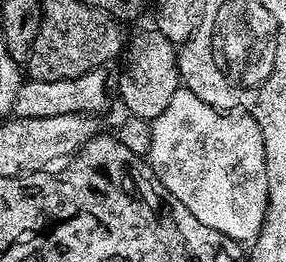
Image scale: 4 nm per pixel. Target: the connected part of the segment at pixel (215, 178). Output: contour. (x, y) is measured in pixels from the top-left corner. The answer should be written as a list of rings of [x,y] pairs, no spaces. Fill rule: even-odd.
[[[179,89],[173,93],[172,100],[169,101],[165,111],[156,119],[150,120],[149,123],[149,127],[151,127],[151,148],[147,151],[147,159],[151,162],[149,171],[159,179],[163,190],[171,198],[181,201],[181,205],[185,205],[185,209],[189,209],[189,213],[193,213],[193,217],[197,217],[197,221],[201,221],[201,225],[209,225],[209,229],[217,229],[231,239],[254,241],[263,227],[263,215],[267,211],[267,160],[263,158],[263,131],[259,128],[259,122],[250,115],[246,113],[226,115],[223,111],[226,110],[220,109],[216,104],[201,101],[201,97],[197,97],[197,93],[192,91]]]

